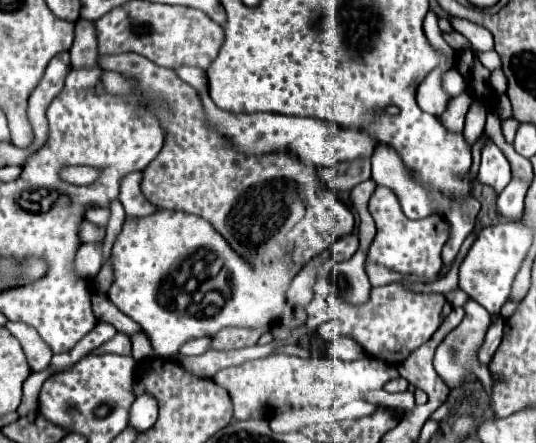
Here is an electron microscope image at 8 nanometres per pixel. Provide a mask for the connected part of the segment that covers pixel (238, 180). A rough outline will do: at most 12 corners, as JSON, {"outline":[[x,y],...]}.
{"outline":[[100,55],[164,103],[142,171],[158,209],[204,217],[244,261],[298,273],[354,217],[290,153],[242,157],[194,87]]}

